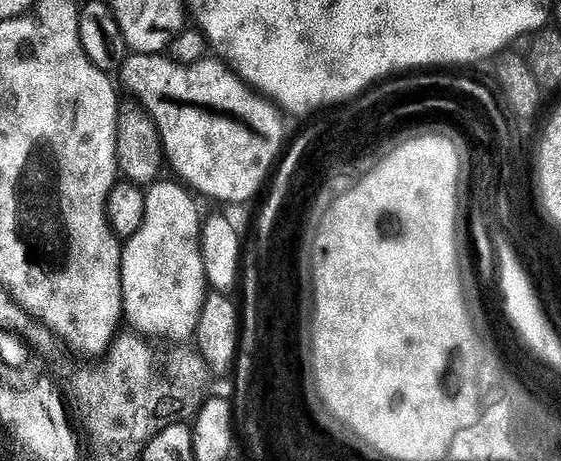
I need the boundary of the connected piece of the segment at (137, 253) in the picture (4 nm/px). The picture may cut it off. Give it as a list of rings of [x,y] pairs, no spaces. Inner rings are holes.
[[[163,182],[153,183],[144,192],[145,211],[142,214],[142,224],[130,239],[124,240],[121,249],[121,310],[124,322],[129,322],[130,328],[139,329],[142,336],[158,335],[161,339],[167,339],[165,341],[177,341],[182,338],[180,335],[189,337],[194,334],[201,307],[207,298],[204,261],[201,259],[203,219],[199,214],[198,200],[189,196],[190,192],[180,182]],[[185,207],[189,207],[189,219],[193,219],[193,239],[181,239],[181,235],[177,235],[177,231],[181,231],[181,219],[173,219],[173,211],[181,215]],[[173,223],[177,223],[177,231],[173,231],[173,235],[165,239],[165,227],[173,227]]]

